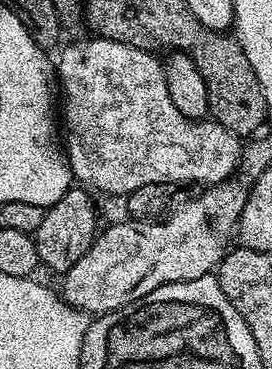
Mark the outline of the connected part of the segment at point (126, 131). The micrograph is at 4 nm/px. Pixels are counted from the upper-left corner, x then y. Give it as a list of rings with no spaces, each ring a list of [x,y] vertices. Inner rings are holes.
[[[89,39],[93,40],[66,43],[60,49],[61,57],[55,60],[55,76],[60,91],[61,88],[65,91],[63,147],[69,157],[74,181],[124,198],[144,184],[212,186],[236,173],[243,147],[242,137],[212,118],[189,120],[179,114],[175,102],[171,102],[171,94],[167,94],[164,63],[154,53],[118,40]]]

